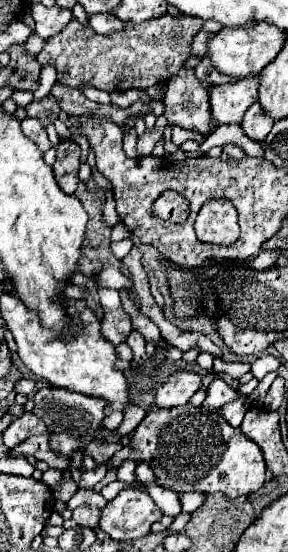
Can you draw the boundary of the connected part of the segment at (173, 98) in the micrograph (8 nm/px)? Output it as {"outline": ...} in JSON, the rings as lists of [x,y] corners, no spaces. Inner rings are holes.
{"outline":[[[183,68],[177,78],[169,80],[167,96],[165,96],[165,118],[173,124],[179,124],[187,130],[197,130],[201,134],[209,134],[213,130],[213,124],[209,122],[209,84],[197,80],[193,70]]]}

